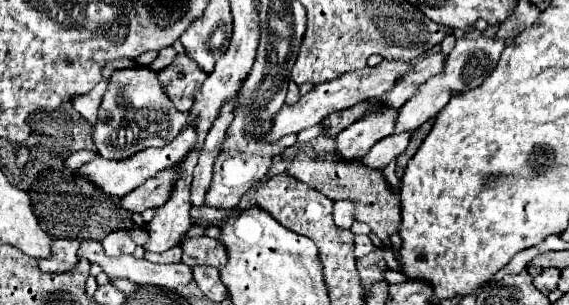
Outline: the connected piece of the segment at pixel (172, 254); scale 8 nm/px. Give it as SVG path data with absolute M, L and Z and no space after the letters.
M171 248L167 252L161 252L161 254L151 254L151 252L145 252L145 258L151 260L151 262L181 262L181 248Z

